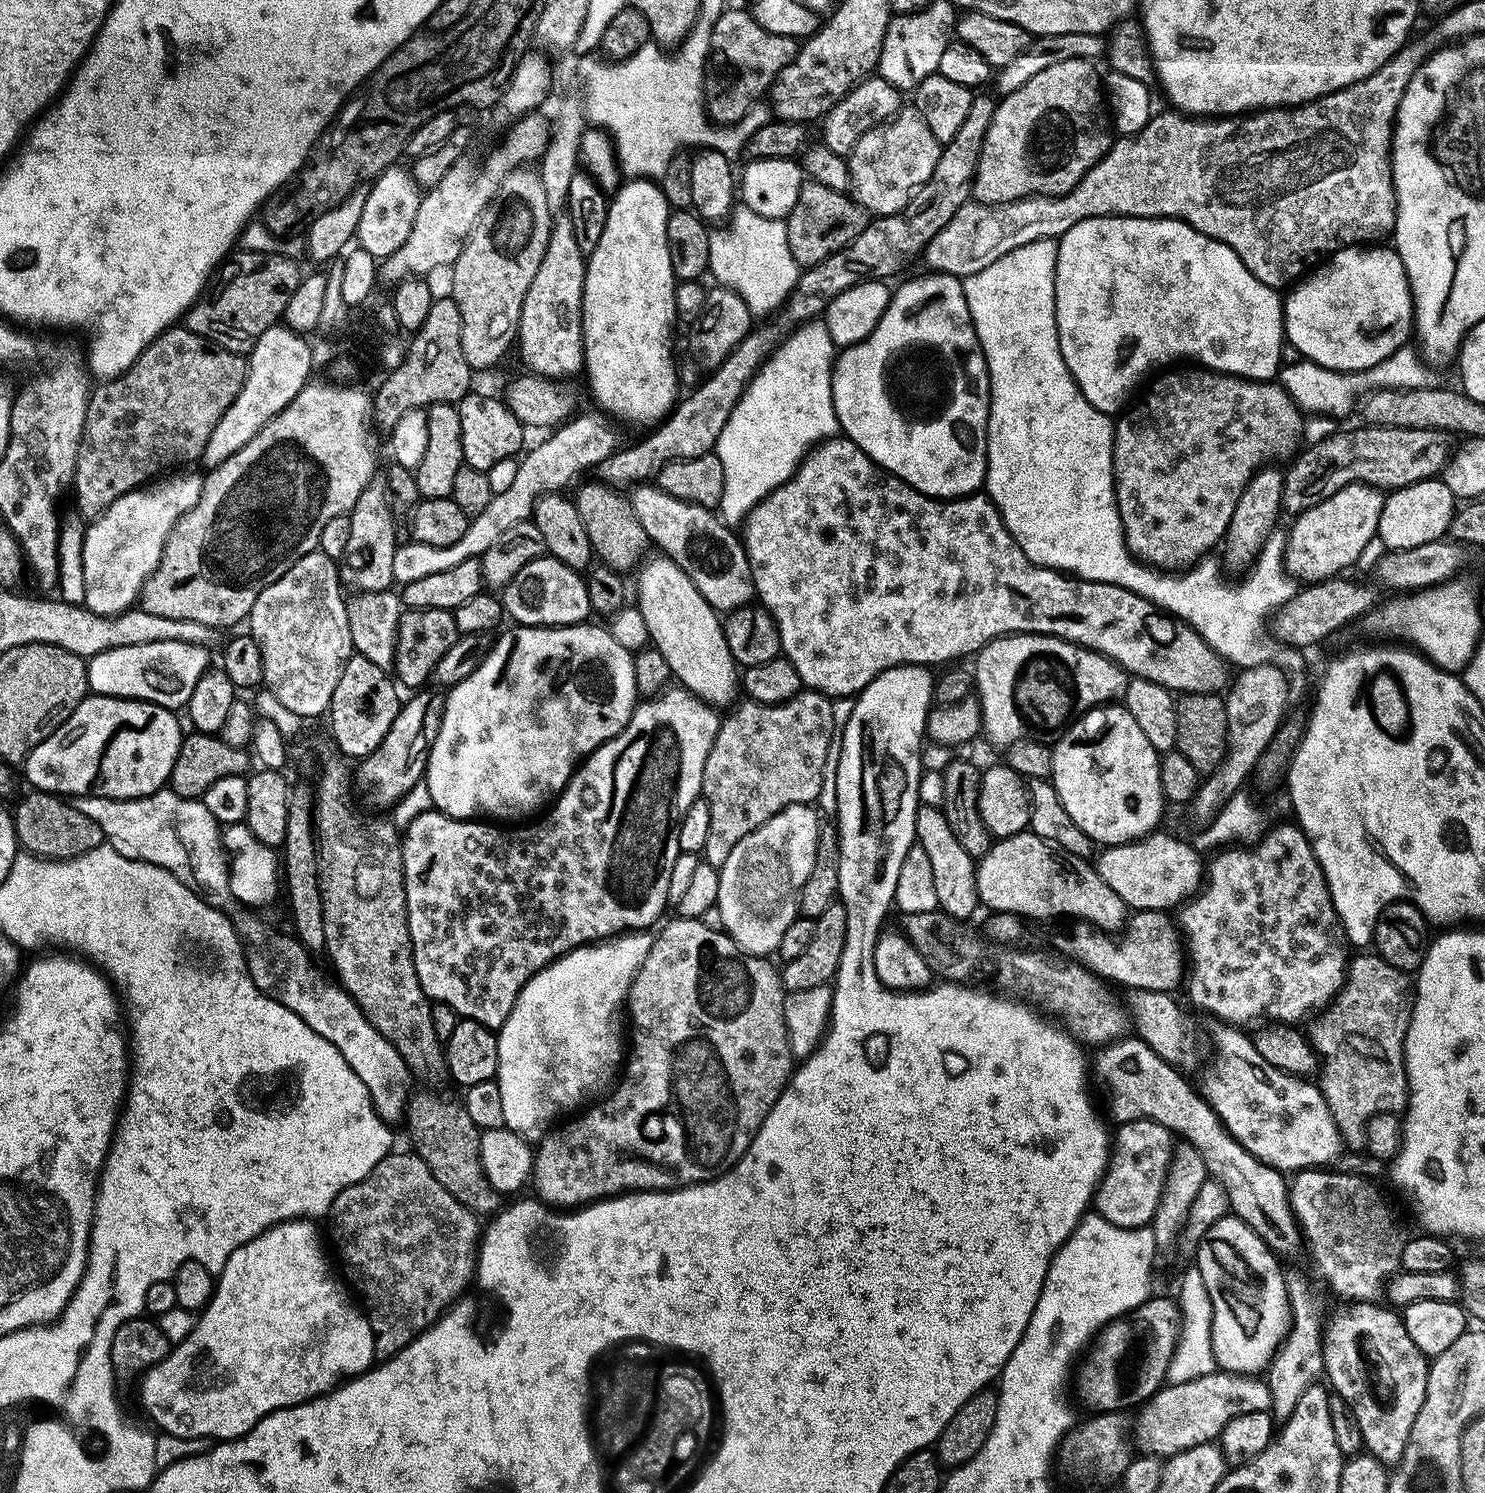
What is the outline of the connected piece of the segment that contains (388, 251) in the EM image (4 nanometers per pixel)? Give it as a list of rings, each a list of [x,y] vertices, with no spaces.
[[[400,167],[387,168],[375,177],[373,184],[376,185],[368,188],[366,206],[362,206],[362,218],[358,218],[355,243],[380,262],[394,254],[409,237],[422,197],[422,189],[414,182],[411,171]]]

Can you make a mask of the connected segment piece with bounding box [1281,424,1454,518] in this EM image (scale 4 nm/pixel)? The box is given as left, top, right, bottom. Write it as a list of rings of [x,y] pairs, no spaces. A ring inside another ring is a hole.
[[[1377,424],[1359,427],[1349,432],[1336,430],[1317,444],[1309,443],[1287,465],[1289,468],[1284,472],[1284,485],[1281,488],[1281,506],[1285,513],[1289,512],[1289,517],[1295,518],[1301,512],[1318,506],[1318,502],[1338,494],[1338,490],[1351,484],[1395,490],[1439,477],[1452,458],[1454,436],[1451,432],[1406,430]]]

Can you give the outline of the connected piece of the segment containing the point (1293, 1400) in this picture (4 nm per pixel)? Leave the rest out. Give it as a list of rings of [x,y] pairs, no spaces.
[[[1289,1279],[1287,1288],[1291,1308],[1291,1327],[1266,1369],[1266,1379],[1272,1399],[1271,1415],[1280,1422],[1290,1418],[1294,1406],[1298,1406],[1298,1398],[1302,1398],[1308,1387],[1324,1376],[1326,1320],[1325,1317],[1320,1317],[1320,1304],[1312,1297],[1311,1290],[1300,1280]]]

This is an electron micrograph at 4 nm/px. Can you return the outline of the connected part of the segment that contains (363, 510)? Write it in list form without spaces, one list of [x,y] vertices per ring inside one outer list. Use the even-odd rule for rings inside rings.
[[[374,478],[362,490],[358,502],[352,508],[350,513],[350,542],[346,542],[346,550],[342,557],[342,563],[339,565],[340,583],[349,588],[353,593],[362,592],[386,592],[394,584],[394,554],[398,547],[396,540],[396,524],[392,521],[392,512],[394,505],[388,499],[388,485],[383,479]]]

